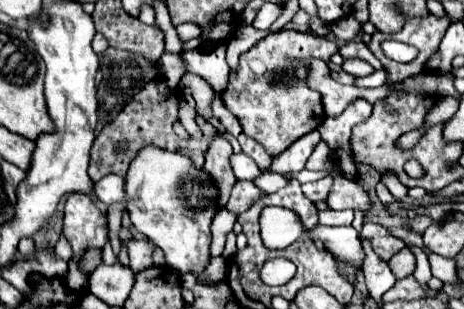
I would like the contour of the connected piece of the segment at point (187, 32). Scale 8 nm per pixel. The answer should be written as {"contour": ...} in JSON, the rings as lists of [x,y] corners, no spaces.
{"contour":[[[179,24],[177,26],[177,34],[181,40],[191,40],[191,38],[199,38],[201,36],[201,28],[197,24]]]}

